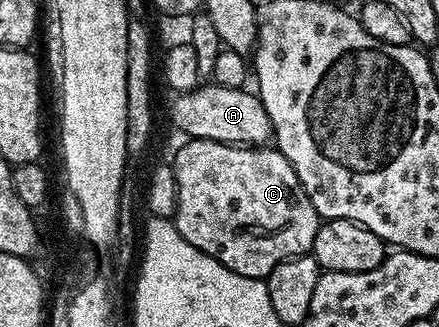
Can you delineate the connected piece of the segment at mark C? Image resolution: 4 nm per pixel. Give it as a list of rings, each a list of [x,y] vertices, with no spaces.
[[[188,138],[187,144],[173,158],[179,192],[177,209],[173,216],[175,227],[201,253],[209,253],[221,265],[241,273],[241,277],[266,280],[267,274],[281,261],[298,255],[306,255],[315,246],[317,229],[321,222],[313,201],[299,184],[293,165],[278,149],[263,151],[259,145],[218,143],[208,139]]]

